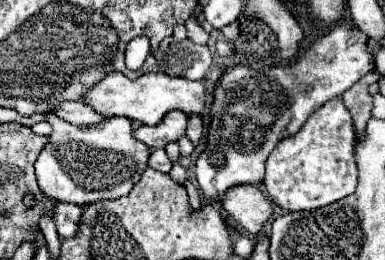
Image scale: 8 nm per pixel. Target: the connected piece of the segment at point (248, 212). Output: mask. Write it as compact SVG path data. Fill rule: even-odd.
M235 186L223 200L223 210L233 216L249 234L259 234L271 220L273 202L257 186Z

